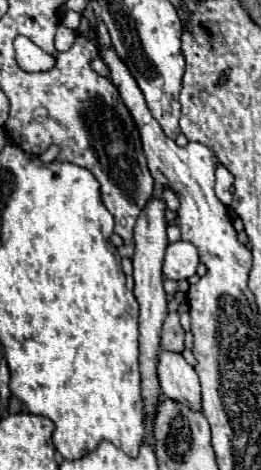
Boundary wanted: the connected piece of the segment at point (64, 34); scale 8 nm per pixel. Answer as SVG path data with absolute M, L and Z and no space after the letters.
M59 25L57 35L55 35L55 47L57 47L59 51L67 51L67 49L73 45L73 41L75 41L75 33L73 33L71 29Z

